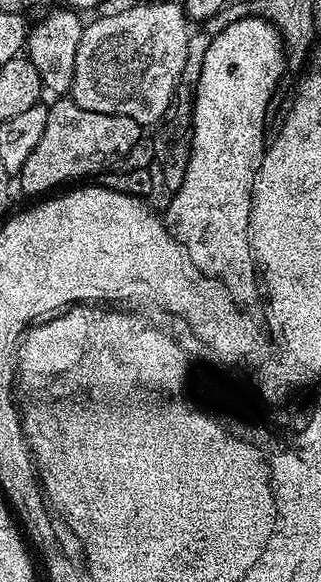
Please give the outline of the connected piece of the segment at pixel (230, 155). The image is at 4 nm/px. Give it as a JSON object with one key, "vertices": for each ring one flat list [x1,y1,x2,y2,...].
{"vertices":[[263,18,236,20,219,35,211,37,202,51,202,71,192,107,192,133,186,158,186,171,180,188,172,194,164,221,171,234,186,250,188,257,200,268,213,268,230,284,238,282,240,268,250,266,250,254,242,254,242,222,250,218,250,201,254,177,266,149,266,109,270,97,287,69,286,52,276,27]]}

